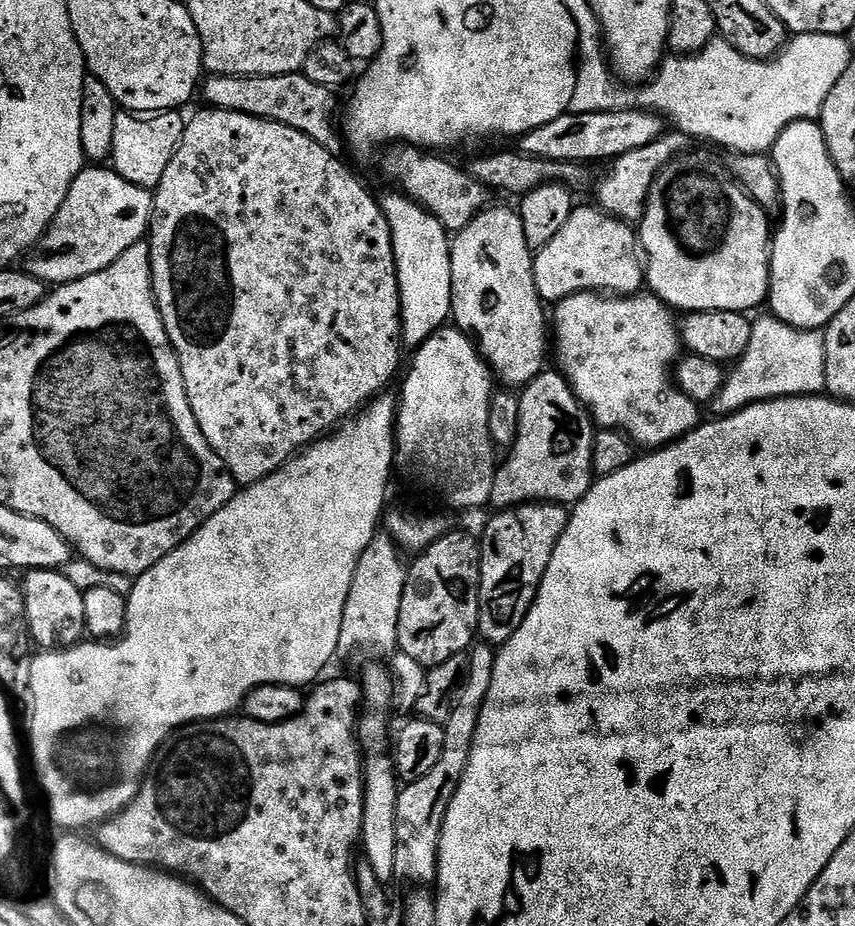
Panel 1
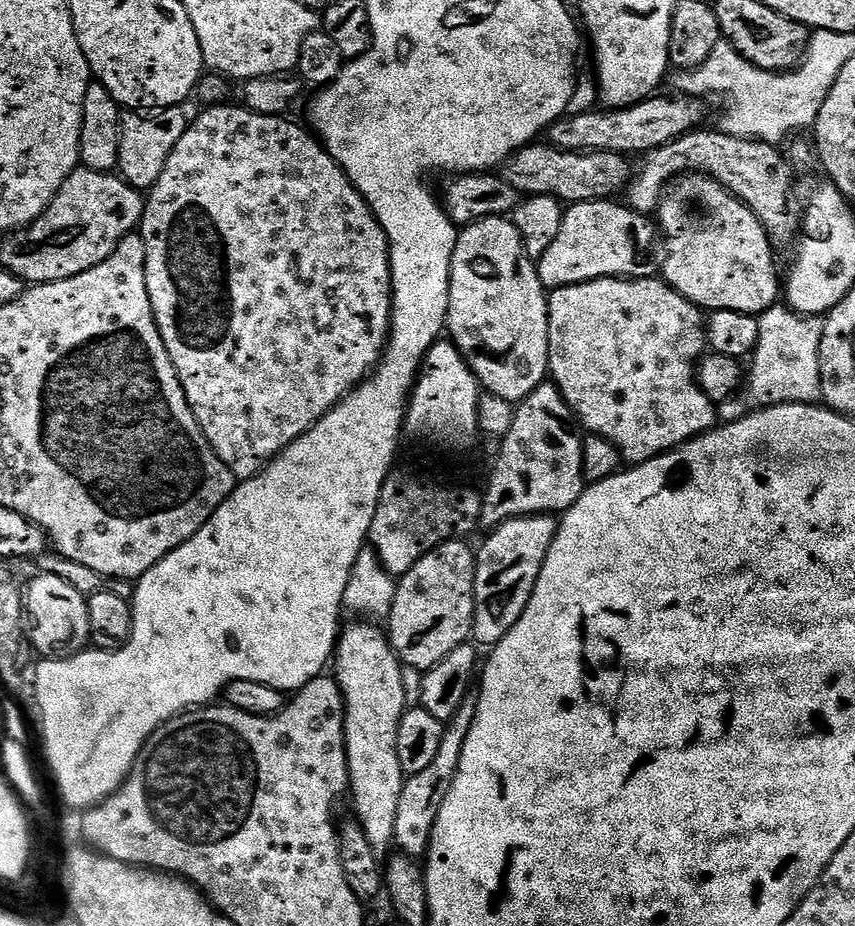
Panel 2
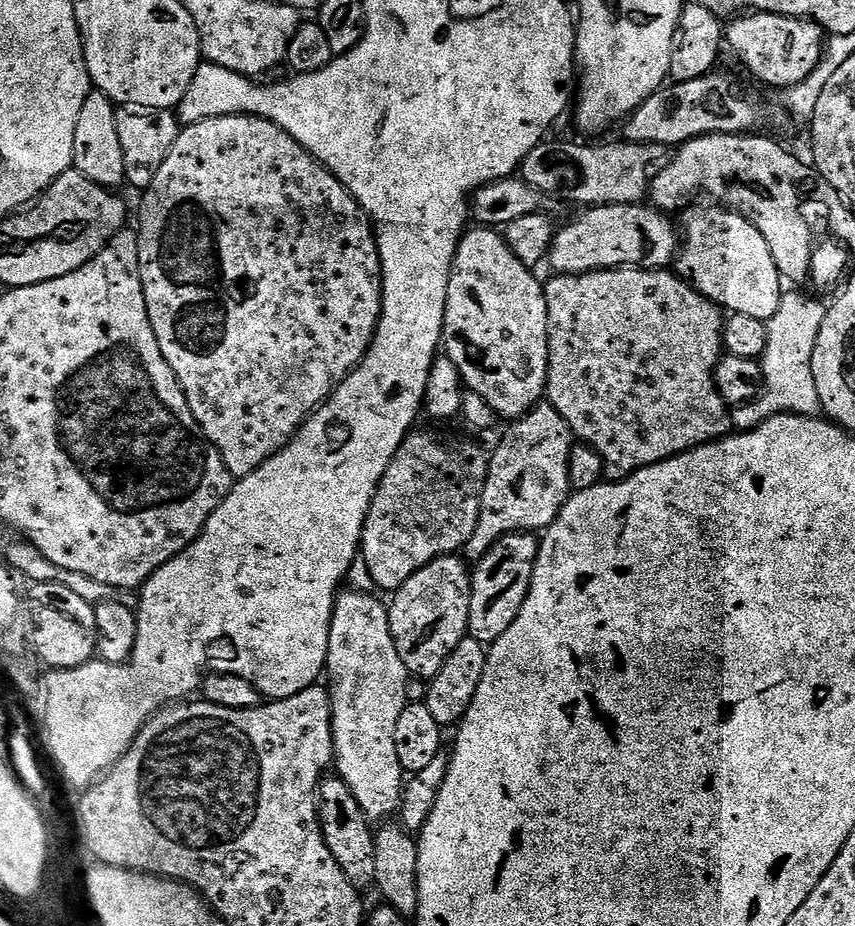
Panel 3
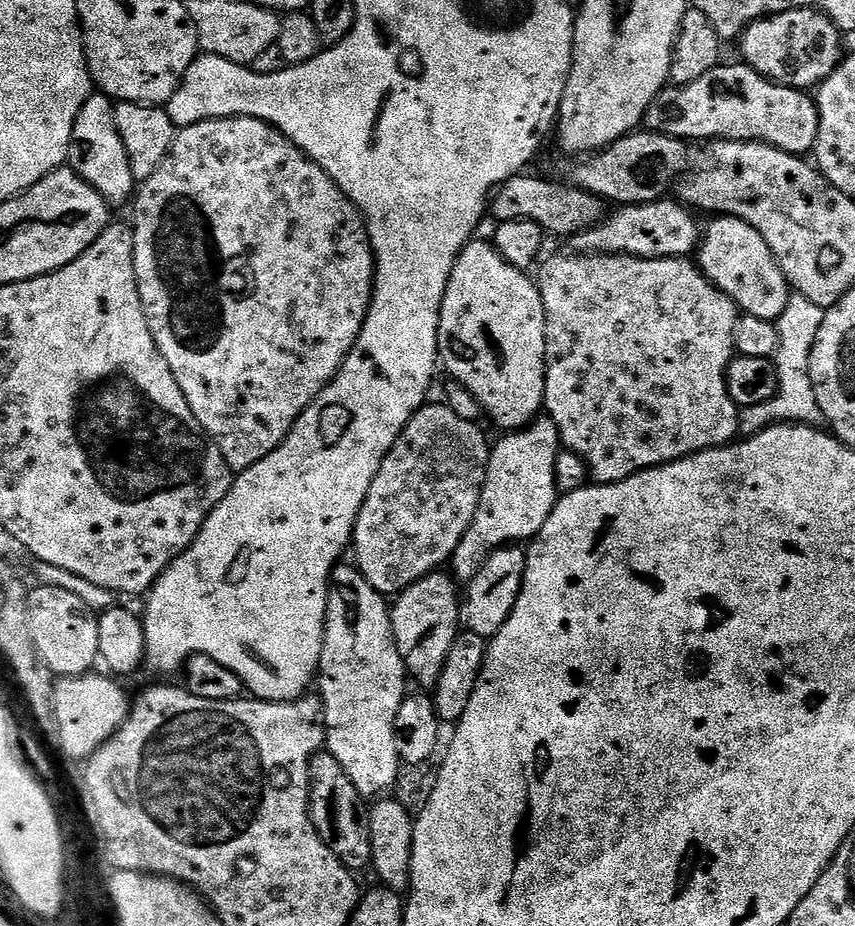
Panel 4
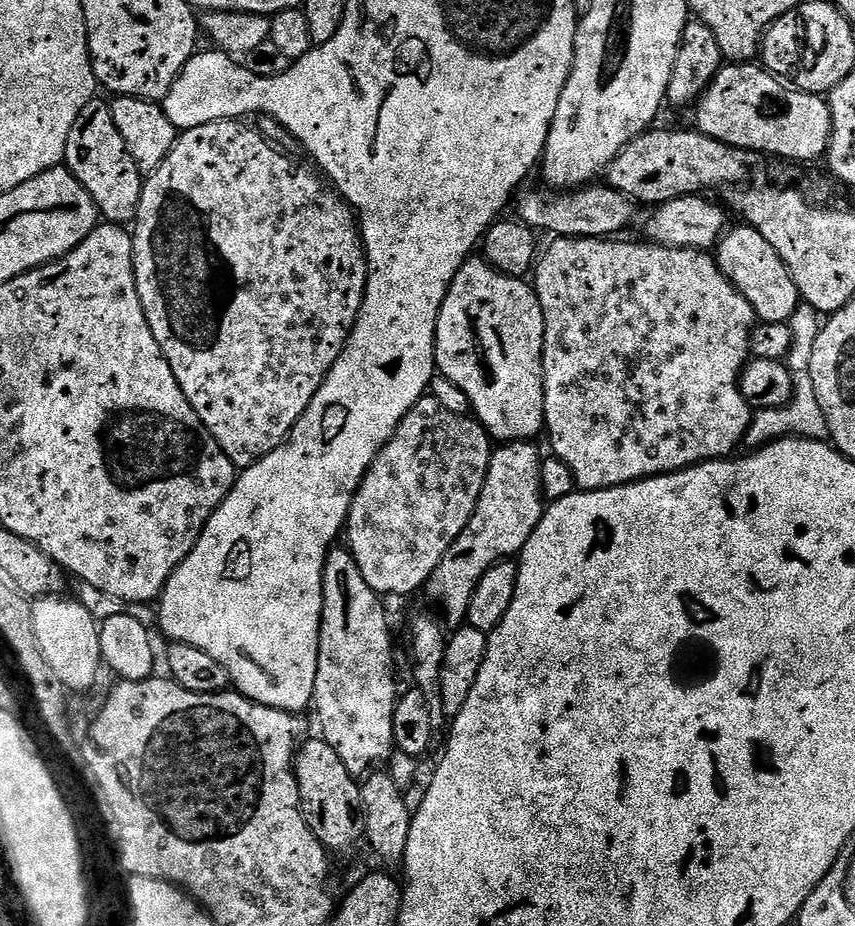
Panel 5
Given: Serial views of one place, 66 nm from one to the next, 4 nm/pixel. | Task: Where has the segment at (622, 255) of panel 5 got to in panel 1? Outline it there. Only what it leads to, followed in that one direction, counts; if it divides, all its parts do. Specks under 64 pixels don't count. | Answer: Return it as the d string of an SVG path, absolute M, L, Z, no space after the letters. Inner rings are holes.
M579 292L570 298L559 301L555 305L555 308L556 336L554 332L554 348L556 344L556 360L560 363L558 365L559 371L562 373L564 379L568 381L568 385L572 388L574 395L580 399L580 404L588 411L589 416L592 417L593 421L601 429L625 433L633 445L640 447L641 444L644 450L659 450L677 440L684 439L689 432L696 431L702 420L702 417L700 417L700 412L702 412L701 405L696 404L673 382L674 369L682 356L682 337L678 327L678 320L675 320L677 317L674 315L673 309L651 294L618 297L598 292Z

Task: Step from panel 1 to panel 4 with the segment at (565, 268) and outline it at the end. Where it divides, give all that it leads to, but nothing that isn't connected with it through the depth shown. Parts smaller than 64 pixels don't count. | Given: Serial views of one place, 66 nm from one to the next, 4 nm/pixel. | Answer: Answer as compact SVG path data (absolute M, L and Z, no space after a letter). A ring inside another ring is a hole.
M661 198L649 204L630 204L615 209L616 213L605 215L604 221L582 234L571 237L575 251L580 254L607 254L609 256L637 256L647 260L657 260L667 256L691 257L699 249L702 239L702 224L696 221L697 213L679 199Z

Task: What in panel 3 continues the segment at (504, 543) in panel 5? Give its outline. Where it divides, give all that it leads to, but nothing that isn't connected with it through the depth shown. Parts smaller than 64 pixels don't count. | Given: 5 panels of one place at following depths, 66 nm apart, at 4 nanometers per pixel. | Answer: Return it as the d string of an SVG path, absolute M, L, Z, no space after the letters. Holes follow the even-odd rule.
M541 402L507 427L496 453L493 451L488 461L476 533L462 549L472 562L481 560L503 536L514 532L536 534L548 529L572 492L570 454L574 437L566 418L552 404Z

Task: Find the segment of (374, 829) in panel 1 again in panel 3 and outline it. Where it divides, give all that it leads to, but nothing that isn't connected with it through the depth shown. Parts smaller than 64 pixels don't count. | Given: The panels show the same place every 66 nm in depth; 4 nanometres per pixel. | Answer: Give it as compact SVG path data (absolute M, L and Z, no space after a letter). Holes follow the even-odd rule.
M344 590L337 595L330 622L326 687L332 695L334 768L340 771L337 772L339 779L346 782L350 794L354 794L358 806L362 806L369 821L384 822L391 817L388 816L391 812L393 815L399 809L406 787L406 773L398 762L398 750L394 747L394 729L398 727L398 717L402 710L410 703L410 674L402 658L398 658L398 646L394 646L394 638L390 634L387 607L368 595L372 594L360 590Z

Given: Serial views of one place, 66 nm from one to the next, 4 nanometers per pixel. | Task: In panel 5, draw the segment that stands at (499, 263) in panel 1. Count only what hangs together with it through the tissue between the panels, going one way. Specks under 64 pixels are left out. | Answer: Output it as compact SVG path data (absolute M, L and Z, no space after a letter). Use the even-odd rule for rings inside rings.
M469 258L458 270L436 323L436 367L466 394L471 415L496 442L532 442L544 427L544 311L527 279L507 276L483 258Z

